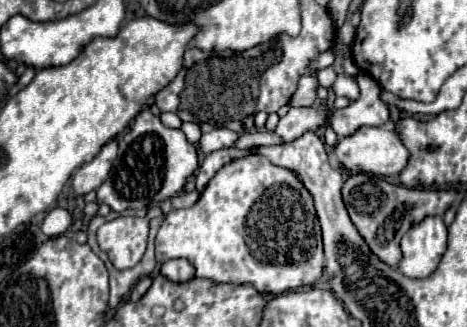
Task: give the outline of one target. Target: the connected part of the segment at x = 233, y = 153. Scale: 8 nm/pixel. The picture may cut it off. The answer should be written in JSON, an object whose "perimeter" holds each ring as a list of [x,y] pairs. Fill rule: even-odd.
{"perimeter":[[[224,148],[224,150],[216,150],[212,154],[208,154],[204,158],[204,162],[200,164],[198,168],[198,174],[196,174],[196,190],[202,192],[206,188],[206,184],[214,178],[214,174],[228,162],[236,160],[236,158],[242,158],[246,156],[250,150],[236,150],[236,148]]]}

